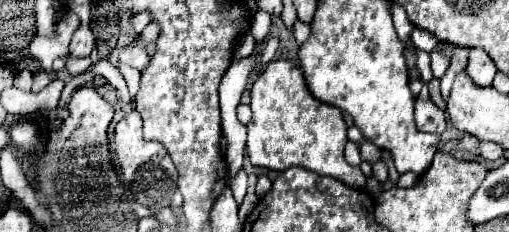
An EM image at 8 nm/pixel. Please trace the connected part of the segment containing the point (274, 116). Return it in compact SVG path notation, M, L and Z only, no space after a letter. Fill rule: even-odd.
M277 60L269 62L267 68L259 74L251 88L251 110L253 118L247 124L247 156L253 166L269 168L269 170L287 170L291 166L303 166L307 170L313 170L321 176L333 176L349 186L355 186L359 190L365 188L365 176L359 168L353 168L343 158L343 148L347 144L347 126L343 120L343 114L337 106L329 106L325 102L319 102L307 88L301 66L289 60Z

